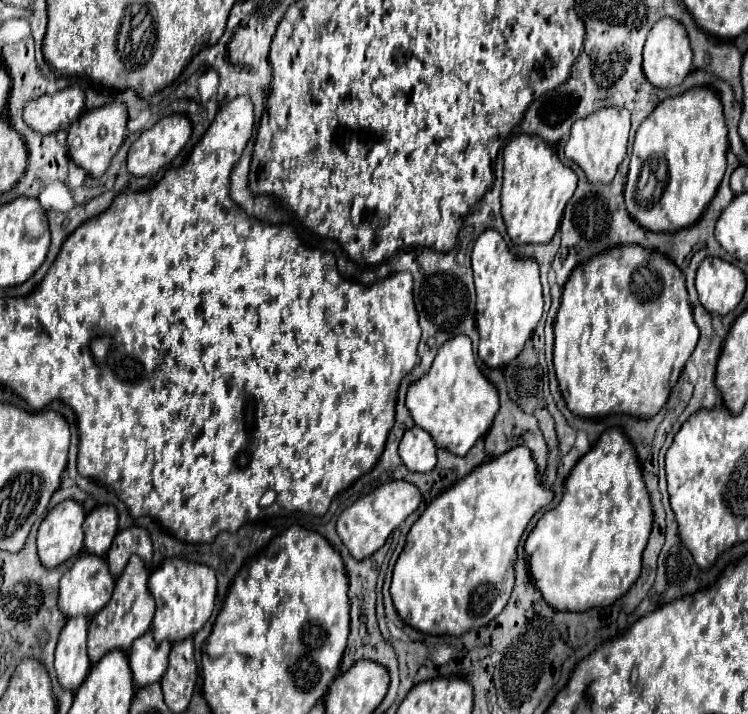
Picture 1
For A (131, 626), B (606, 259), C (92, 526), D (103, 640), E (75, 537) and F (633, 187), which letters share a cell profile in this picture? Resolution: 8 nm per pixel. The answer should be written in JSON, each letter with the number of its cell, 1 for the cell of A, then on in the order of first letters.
{"A":1,"B":2,"C":3,"D":1,"E":4,"F":5}

